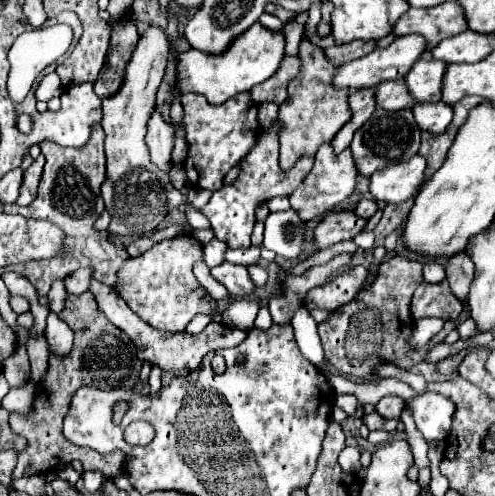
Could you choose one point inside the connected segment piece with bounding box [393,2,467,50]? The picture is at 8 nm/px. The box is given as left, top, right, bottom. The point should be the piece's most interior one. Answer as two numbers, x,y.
446,20

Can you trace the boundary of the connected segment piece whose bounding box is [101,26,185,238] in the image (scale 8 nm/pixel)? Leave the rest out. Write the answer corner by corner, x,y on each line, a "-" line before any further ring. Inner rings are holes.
151,26
139,40
131,62
127,64
125,80
115,96
103,98
103,132
105,132
105,156
107,156
107,178
103,182
101,194
105,208
111,214
109,232
121,236
149,236
157,230
163,218
177,206
185,202
185,196
173,188
167,174
161,172
149,158
149,148
145,144
147,120
155,106
155,94
163,80
167,66
169,42
161,28

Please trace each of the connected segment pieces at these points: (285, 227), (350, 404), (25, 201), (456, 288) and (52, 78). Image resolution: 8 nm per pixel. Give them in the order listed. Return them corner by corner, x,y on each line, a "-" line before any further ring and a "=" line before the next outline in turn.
293,210
271,212
265,220
263,246
285,258
295,258
303,246
303,222
=
353,394
335,395
335,406
345,411
347,415
351,415
357,410
358,400
=
39,156
39,158
35,158
35,162
25,170
25,174
23,174
23,184
21,184
21,196
19,196
19,200
17,200
19,206
29,206
29,204
37,198
37,186
39,186
39,180
41,180
43,164
45,164
45,158
=
465,252
457,254
457,258
447,260
447,280
451,284
451,292
455,294
457,300
461,300
461,302
467,300
473,274
475,274
475,264
=
51,72
51,74
45,74
43,80
39,82
39,86
37,86
37,90
35,90
35,98
37,98
39,102
47,102
47,100
51,100
53,96
59,96
61,90
63,90
63,88
61,88
59,76
57,76
55,72

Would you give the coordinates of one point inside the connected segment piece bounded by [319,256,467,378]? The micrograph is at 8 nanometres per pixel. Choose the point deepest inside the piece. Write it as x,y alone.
377,325

